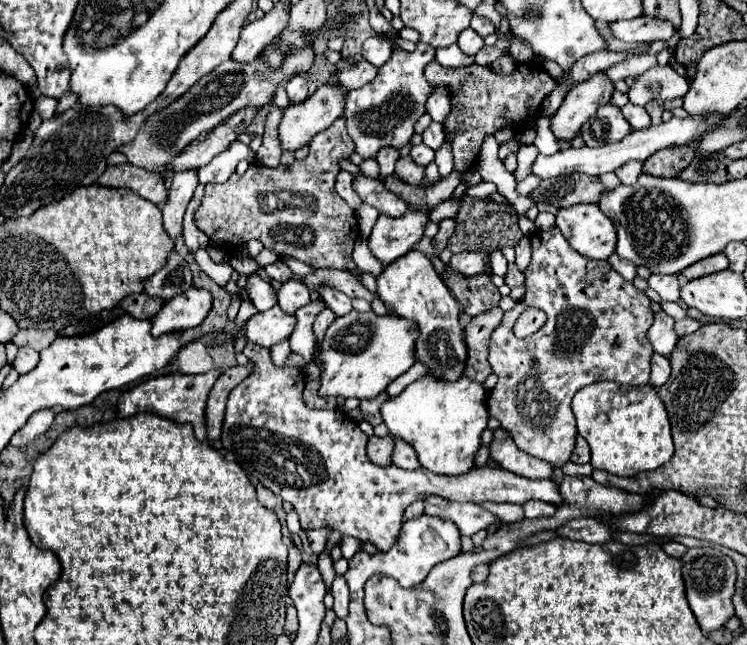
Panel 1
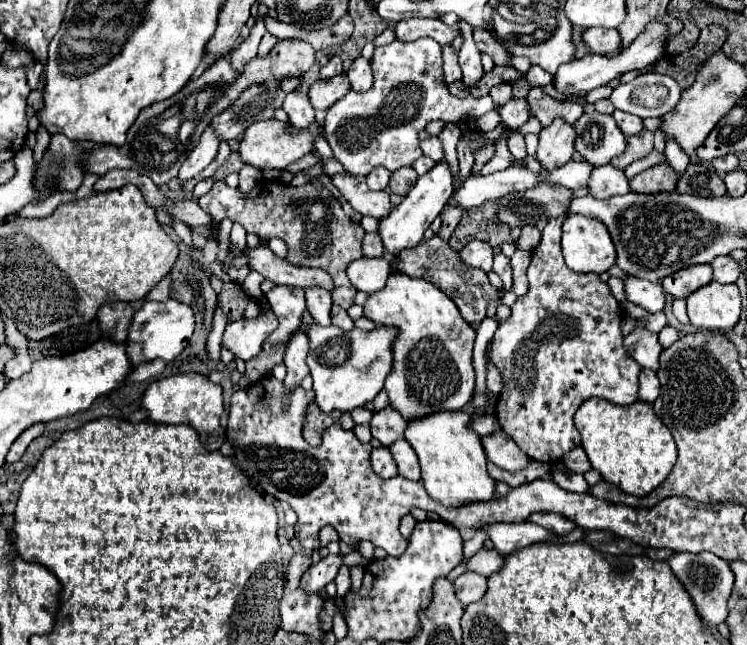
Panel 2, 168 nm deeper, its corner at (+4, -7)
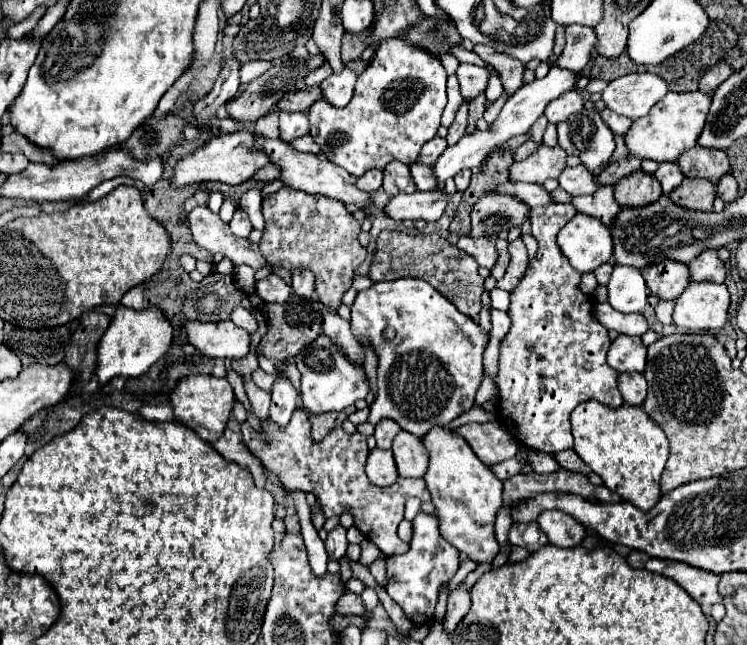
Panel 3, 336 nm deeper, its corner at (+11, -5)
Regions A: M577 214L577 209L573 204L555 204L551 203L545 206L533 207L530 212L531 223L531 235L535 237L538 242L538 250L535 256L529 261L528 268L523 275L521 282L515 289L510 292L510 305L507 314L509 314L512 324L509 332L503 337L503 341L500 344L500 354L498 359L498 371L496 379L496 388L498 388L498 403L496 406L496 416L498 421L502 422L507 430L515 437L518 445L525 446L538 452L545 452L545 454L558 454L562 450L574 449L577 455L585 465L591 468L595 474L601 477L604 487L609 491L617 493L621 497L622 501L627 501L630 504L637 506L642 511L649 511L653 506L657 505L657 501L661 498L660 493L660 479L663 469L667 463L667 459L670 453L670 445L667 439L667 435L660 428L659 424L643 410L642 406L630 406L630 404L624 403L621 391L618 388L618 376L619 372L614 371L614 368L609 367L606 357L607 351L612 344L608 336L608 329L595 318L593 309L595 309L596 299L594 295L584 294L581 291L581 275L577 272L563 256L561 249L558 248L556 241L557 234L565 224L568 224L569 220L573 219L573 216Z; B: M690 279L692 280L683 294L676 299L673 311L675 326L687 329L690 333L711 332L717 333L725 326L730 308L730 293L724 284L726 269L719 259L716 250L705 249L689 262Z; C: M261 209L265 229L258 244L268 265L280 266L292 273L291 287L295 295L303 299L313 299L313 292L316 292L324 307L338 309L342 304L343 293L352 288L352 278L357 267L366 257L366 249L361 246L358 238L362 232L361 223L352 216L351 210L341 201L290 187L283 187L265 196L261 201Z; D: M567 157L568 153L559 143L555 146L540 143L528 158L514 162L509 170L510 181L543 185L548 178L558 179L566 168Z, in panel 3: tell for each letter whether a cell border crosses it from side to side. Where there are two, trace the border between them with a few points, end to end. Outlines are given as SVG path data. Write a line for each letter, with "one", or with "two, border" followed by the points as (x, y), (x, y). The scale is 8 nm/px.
A: two, border (623, 404), (613, 408), (595, 399), (585, 400), (578, 404), (569, 415), (573, 448)
B: two, border (692, 281), (705, 280), (723, 283)
C: two, border (291, 272), (308, 269), (314, 275), (316, 291)
D: one

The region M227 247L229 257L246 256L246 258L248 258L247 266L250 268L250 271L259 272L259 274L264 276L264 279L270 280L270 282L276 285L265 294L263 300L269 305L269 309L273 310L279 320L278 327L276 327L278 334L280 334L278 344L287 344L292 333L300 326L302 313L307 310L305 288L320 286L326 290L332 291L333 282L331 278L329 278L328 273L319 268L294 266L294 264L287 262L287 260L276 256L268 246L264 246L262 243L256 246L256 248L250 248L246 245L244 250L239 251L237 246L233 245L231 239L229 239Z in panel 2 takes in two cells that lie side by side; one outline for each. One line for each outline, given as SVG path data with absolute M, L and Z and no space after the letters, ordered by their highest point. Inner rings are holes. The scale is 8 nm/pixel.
M229 239L227 247L229 257L246 256L250 271L259 272L264 279L270 280L275 285L295 286L302 289L320 286L329 291L333 289L333 282L326 271L319 268L294 266L276 256L268 246L262 243L256 248L246 245L244 250L239 251Z
M276 285L263 298L279 320L278 344L287 344L294 331L300 326L302 313L307 310L305 289L295 286Z

